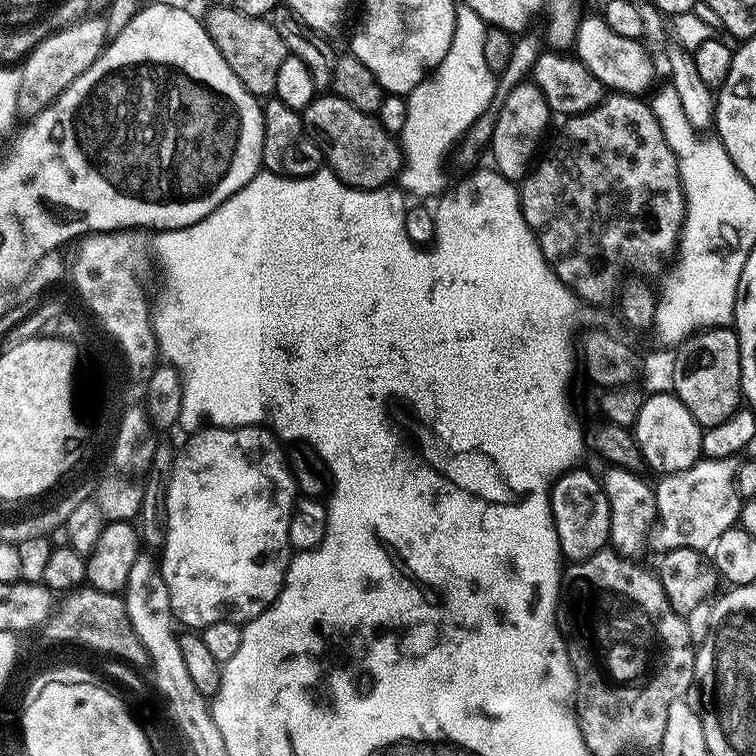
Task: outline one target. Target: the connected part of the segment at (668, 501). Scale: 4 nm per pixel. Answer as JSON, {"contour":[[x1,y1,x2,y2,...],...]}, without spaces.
{"contour":[[731,456,721,460,702,458,686,470,670,472,659,477,660,484,656,489,656,518,653,520,647,538,647,547,653,548,656,554,663,554,671,548,711,549,726,534,726,530,737,527,740,515,741,497,736,495,737,461]]}

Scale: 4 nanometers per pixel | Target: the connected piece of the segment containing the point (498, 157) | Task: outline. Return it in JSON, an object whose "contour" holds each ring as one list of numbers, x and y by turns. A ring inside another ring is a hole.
{"contour":[[525,82,514,86,514,90,510,90,506,102,498,105,495,114,496,125,490,145,492,160,496,163,493,164,495,171,510,181,519,182,533,167,532,155,535,154,536,147,539,146,540,139,543,138,544,131,548,128,548,119,553,119,554,113,548,107,546,100,542,98,541,91,538,90,536,84]]}

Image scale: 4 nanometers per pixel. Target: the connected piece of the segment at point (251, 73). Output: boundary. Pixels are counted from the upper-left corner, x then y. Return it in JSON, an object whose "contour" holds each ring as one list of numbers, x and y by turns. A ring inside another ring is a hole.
{"contour":[[219,6,209,7,202,23,222,58,226,58,226,66,238,74,238,82,257,98,271,97,276,90,278,69,290,54,286,42,282,42,282,34,278,34,272,23,259,16,247,16,233,8]]}

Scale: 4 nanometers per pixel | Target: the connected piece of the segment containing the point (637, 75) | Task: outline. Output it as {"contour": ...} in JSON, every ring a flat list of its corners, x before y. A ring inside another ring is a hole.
{"contour":[[585,15,576,28,574,55,590,70,590,74,594,74,594,78,602,81,605,89,620,94,644,94,648,88,648,71,652,68,652,60,642,45,640,40,614,34,614,30,606,26,603,15]]}

